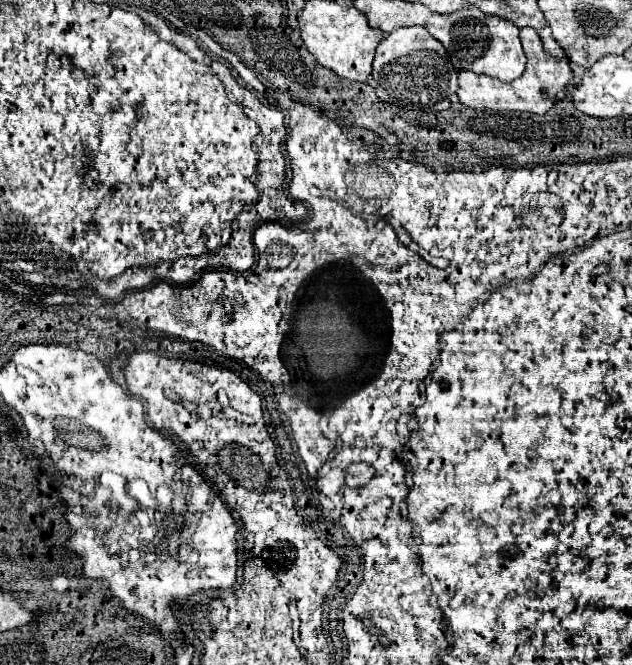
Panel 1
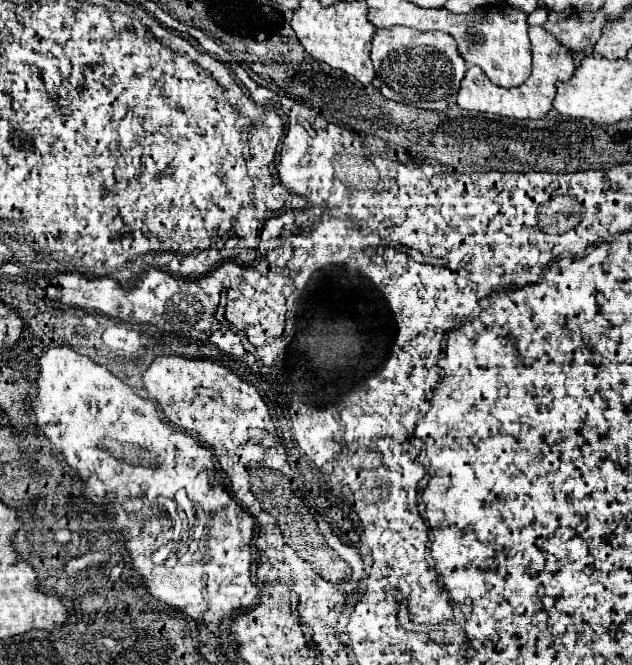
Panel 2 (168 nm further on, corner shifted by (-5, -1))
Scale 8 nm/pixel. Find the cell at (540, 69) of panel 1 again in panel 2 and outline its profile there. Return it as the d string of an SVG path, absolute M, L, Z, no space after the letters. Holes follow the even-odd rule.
M542 26L530 28L528 34L530 34L530 42L532 42L532 56L534 56L534 68L532 68L530 78L516 88L500 88L496 84L492 84L478 66L472 66L466 72L466 76L462 78L462 86L456 96L456 102L460 108L500 114L500 116L508 116L508 118L544 118L552 110L552 102L556 96L556 84L568 82L574 74L572 52L568 48L564 48L562 44L558 44L558 40Z

